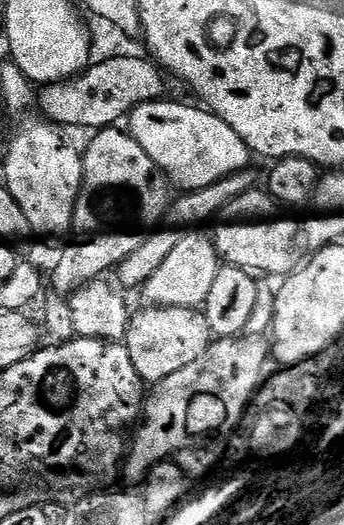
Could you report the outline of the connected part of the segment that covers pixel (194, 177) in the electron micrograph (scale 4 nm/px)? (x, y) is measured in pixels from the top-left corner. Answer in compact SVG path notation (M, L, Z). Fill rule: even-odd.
M151 102L149 104L138 104L130 111L128 117L128 131L134 140L142 147L144 154L156 162L156 166L166 176L167 181L175 189L195 192L204 186L212 186L212 182L220 182L232 174L241 172L251 167L252 153L250 147L213 112L205 107L193 108L190 104L166 104L167 102Z

